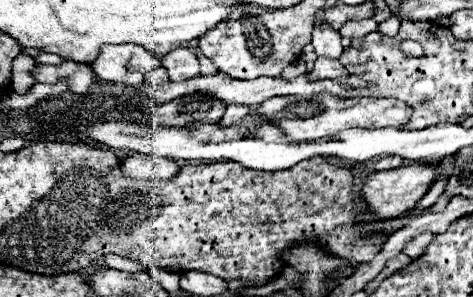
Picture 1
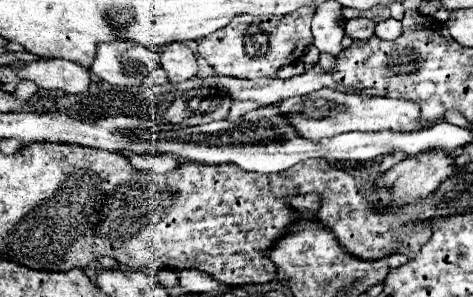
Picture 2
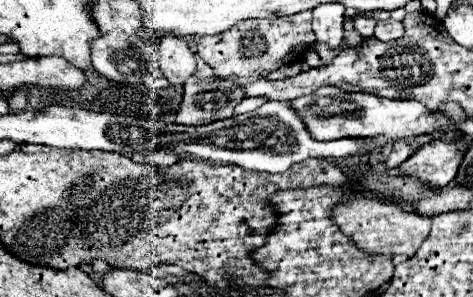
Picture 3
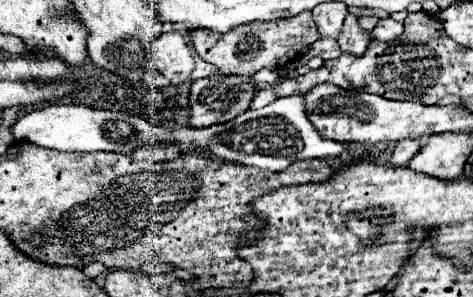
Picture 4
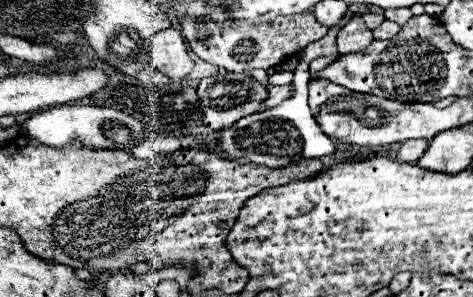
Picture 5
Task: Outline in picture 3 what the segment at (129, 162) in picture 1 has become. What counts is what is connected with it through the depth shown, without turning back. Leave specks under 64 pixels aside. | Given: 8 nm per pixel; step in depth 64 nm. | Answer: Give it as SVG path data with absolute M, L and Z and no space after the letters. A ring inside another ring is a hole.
M160 150L160 152L138 152L132 156L132 160L138 164L152 164L156 168L170 168L178 160L178 156Z

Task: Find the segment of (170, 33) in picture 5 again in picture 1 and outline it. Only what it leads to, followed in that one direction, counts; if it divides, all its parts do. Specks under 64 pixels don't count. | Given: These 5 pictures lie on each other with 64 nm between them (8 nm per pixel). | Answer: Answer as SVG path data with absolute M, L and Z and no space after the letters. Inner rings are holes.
M178 46L170 54L166 54L162 58L162 66L168 70L172 82L182 82L200 74L200 64L196 54L184 46Z

